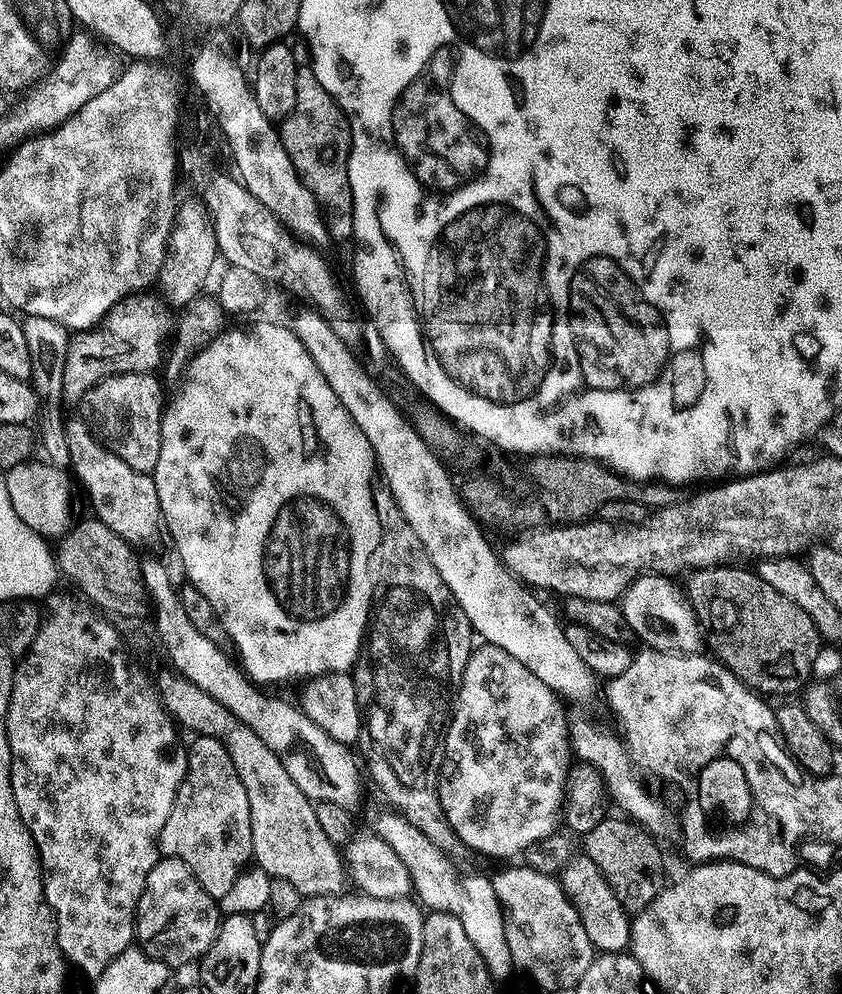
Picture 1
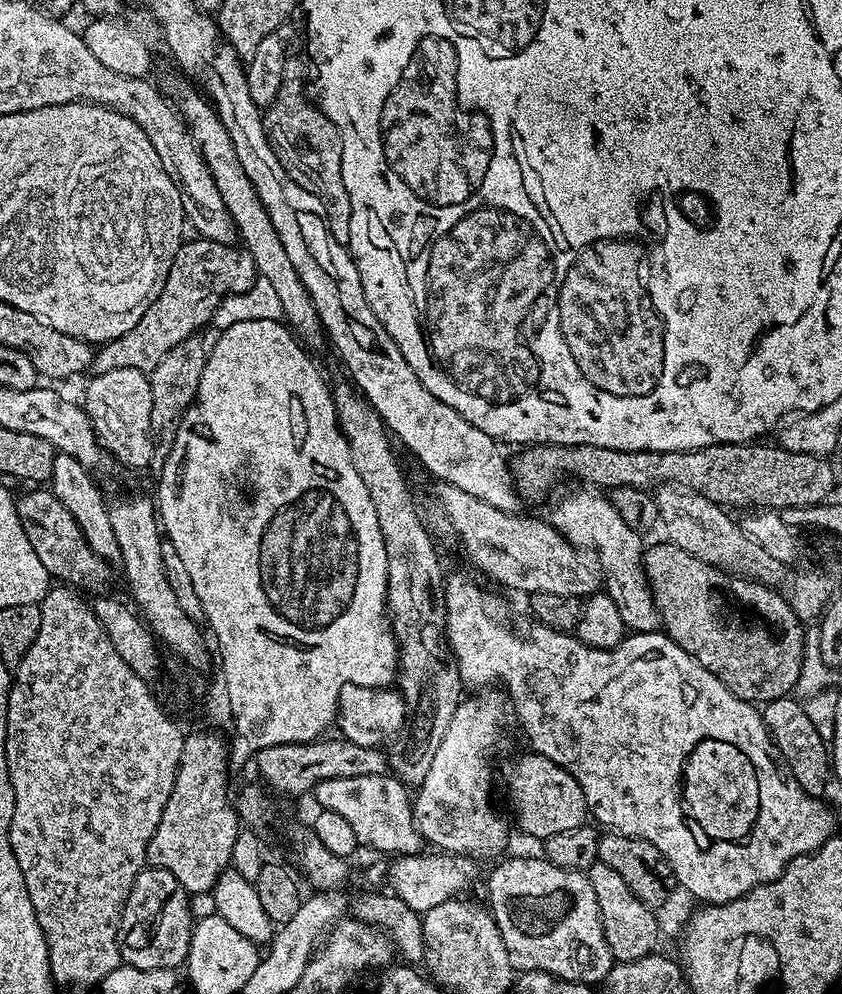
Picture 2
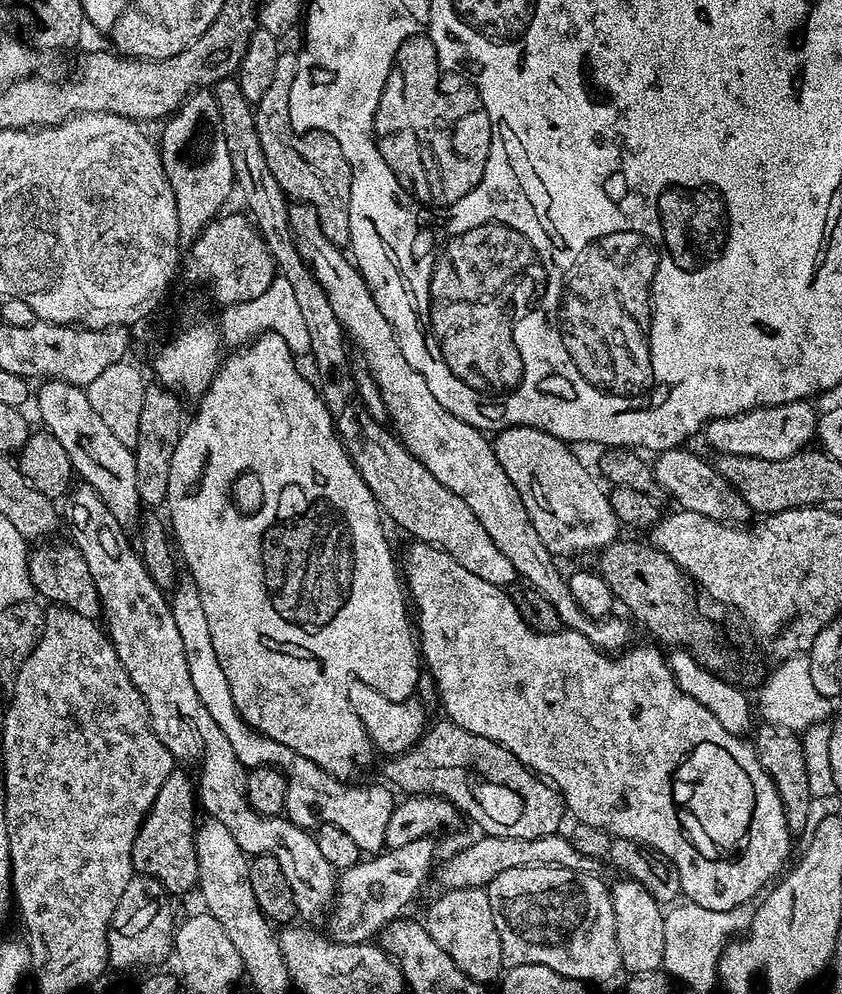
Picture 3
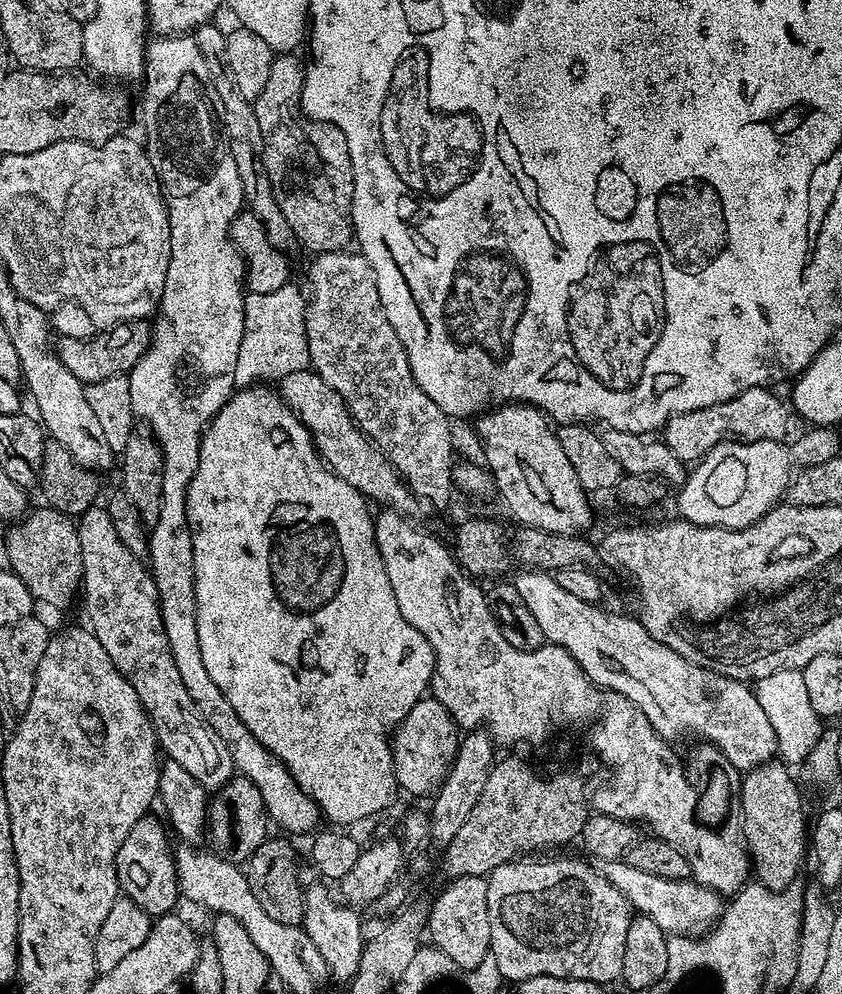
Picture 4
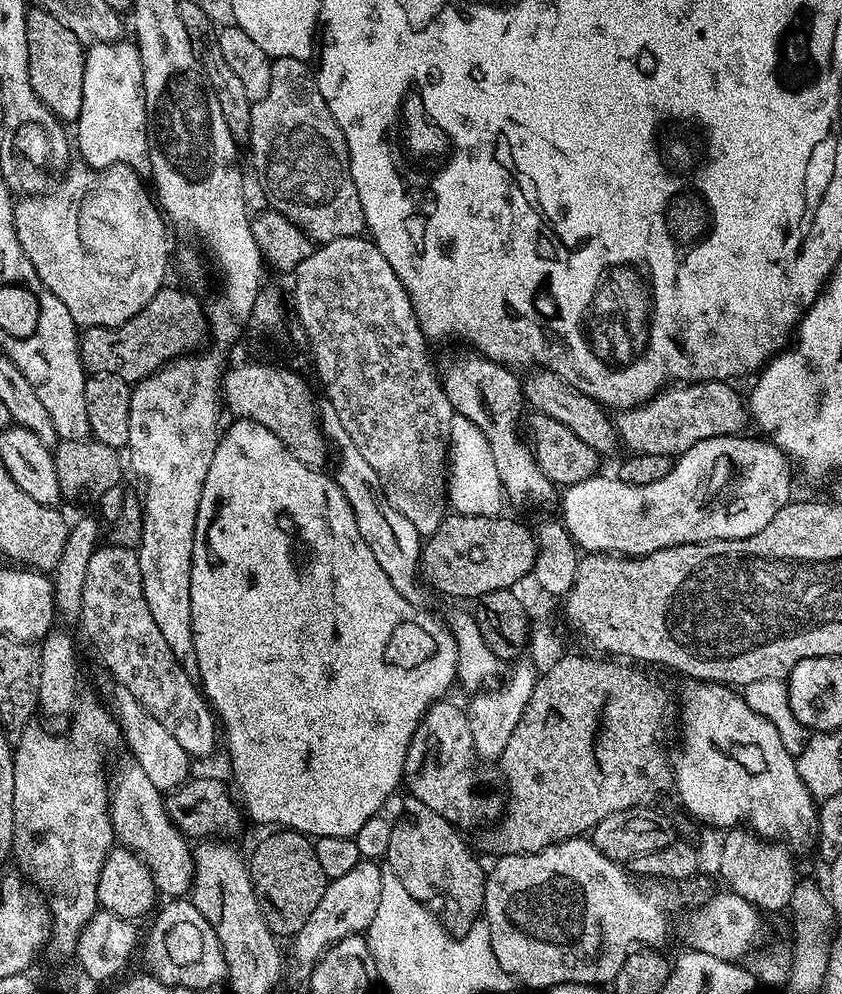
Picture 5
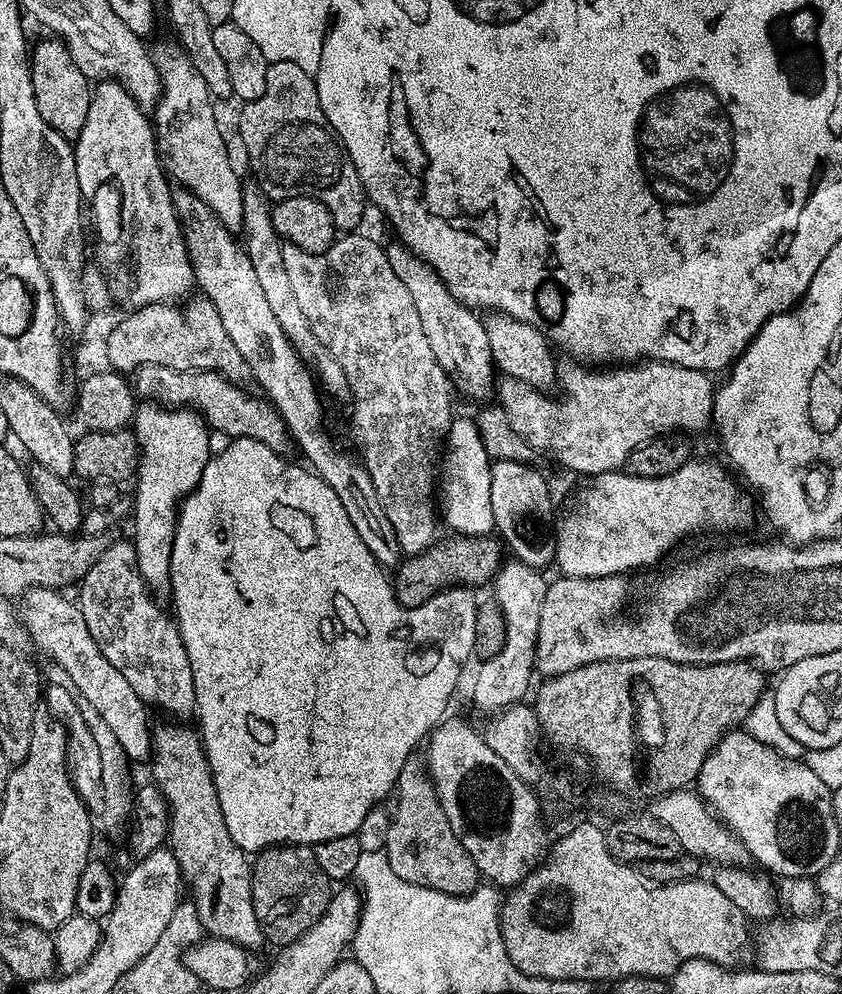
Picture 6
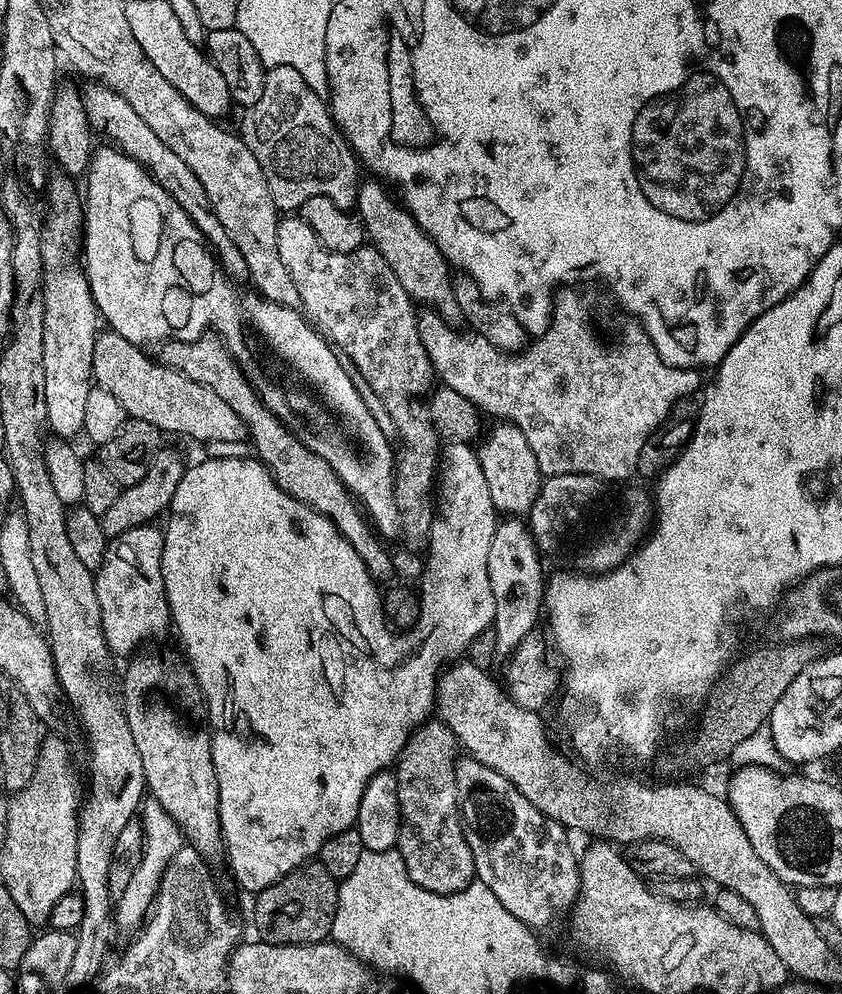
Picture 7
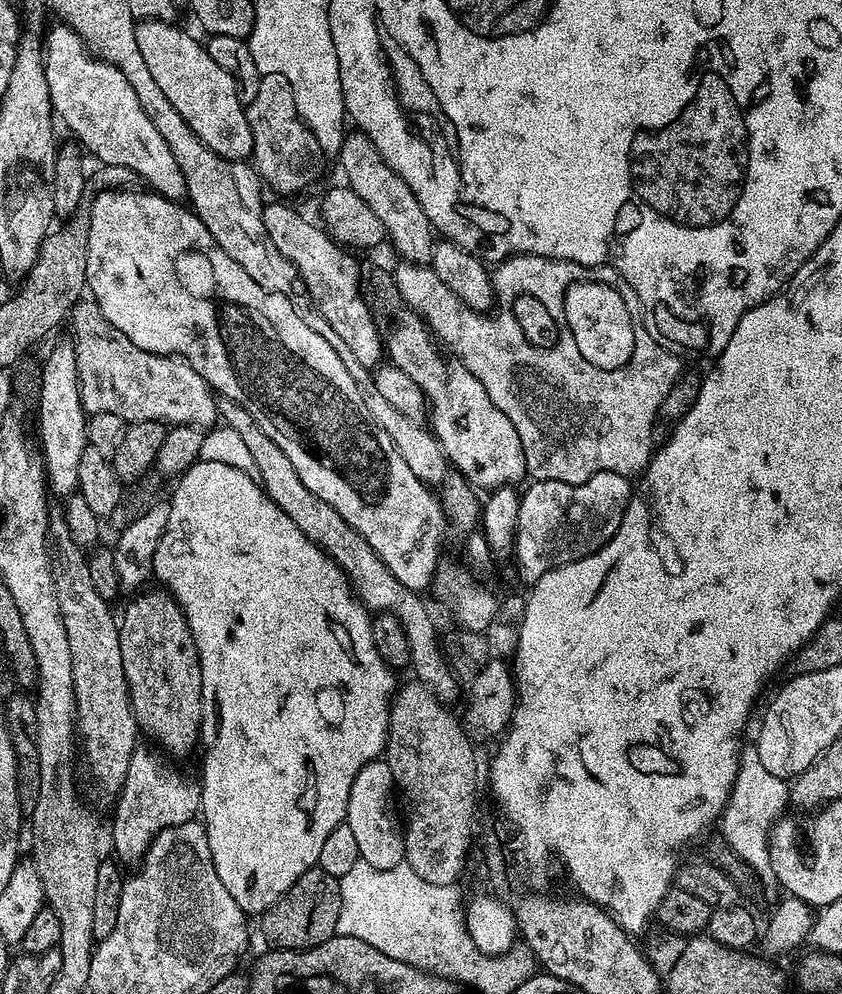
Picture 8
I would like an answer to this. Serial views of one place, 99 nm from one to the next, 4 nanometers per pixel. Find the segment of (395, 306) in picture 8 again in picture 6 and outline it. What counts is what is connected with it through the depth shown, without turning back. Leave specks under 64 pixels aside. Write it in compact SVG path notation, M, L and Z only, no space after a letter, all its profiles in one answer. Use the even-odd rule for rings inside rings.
M496 460L492 465L490 478L490 506L494 509L495 531L502 537L503 543L512 547L511 555L534 569L544 570L547 564L551 565L556 559L556 545L551 539L540 536L544 524L552 516L552 496L548 493L548 484L544 476L531 463L512 460Z

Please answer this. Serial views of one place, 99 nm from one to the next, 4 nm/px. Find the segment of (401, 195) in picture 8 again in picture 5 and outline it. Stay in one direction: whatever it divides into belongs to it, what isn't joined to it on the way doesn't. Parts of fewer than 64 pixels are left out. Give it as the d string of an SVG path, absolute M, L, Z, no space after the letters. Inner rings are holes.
M475 350L464 351L468 352L458 353L456 361L442 372L444 393L446 398L450 398L453 413L470 418L470 422L486 434L486 442L490 442L490 451L498 466L498 478L502 478L505 497L511 503L512 500L516 504L523 500L533 500L536 504L548 504L552 499L555 501L557 486L539 468L531 447L516 429L516 419L520 415L523 417L526 409L521 377L516 377L517 373L507 364L486 358Z

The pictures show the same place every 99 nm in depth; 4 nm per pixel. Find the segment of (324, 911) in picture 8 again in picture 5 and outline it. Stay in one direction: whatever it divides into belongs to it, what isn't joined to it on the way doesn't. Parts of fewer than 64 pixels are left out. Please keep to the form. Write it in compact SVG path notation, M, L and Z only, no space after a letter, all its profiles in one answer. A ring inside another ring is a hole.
M272 830L265 840L260 840L247 857L248 872L252 875L254 894L258 898L258 906L266 918L266 926L277 938L291 938L302 926L306 926L306 918L314 914L318 902L322 902L322 894L326 894L329 878L322 874L322 866L318 862L318 854L314 854L314 843L303 832L295 830Z

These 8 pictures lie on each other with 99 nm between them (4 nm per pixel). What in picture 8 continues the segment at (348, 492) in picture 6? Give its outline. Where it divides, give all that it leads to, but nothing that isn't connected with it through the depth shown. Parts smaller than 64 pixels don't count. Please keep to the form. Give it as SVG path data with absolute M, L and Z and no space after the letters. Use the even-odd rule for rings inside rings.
M63 22L47 29L43 37L44 42L44 69L46 70L46 86L50 88L50 102L52 111L73 132L81 149L100 164L110 166L126 166L126 170L134 170L141 181L148 180L147 187L158 196L164 196L170 201L180 202L188 195L186 180L178 162L174 162L174 154L170 154L170 146L154 130L154 122L150 122L148 115L142 110L138 102L138 94L134 94L134 86L126 82L122 73L103 60L97 60L84 44L84 39L73 28Z

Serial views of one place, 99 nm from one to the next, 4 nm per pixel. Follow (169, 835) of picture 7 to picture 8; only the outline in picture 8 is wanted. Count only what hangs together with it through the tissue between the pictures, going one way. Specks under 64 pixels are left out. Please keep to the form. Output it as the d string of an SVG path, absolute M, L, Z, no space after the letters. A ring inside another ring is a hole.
M137 746L134 754L130 754L130 770L126 770L126 782L122 782L115 797L116 809L112 812L115 855L121 861L129 860L132 866L143 861L158 832L197 819L200 811L200 784L192 781L186 773L171 768L167 764L169 761L155 747L147 747Z

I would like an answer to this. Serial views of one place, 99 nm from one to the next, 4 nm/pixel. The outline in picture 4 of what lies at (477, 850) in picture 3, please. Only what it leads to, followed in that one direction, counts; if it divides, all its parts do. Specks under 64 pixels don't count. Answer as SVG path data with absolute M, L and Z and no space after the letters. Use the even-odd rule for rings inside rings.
M627 858L619 860L598 860L594 867L618 894L626 898L628 907L639 915L654 918L658 926L666 934L704 934L709 931L722 913L722 897L719 892L697 884L695 880L671 880L658 878L658 874L646 874L646 870L638 870L638 866L630 866Z

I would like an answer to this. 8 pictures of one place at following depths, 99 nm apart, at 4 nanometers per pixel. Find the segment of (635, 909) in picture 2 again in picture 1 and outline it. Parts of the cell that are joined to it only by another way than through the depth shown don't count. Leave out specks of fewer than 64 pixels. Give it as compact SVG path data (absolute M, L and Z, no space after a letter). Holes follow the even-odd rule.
M573 854L570 862L559 873L558 879L564 885L564 891L572 897L580 910L580 917L592 939L593 949L600 952L622 952L632 943L632 921L630 914L622 906L622 902L614 894L610 882L594 866L590 857Z

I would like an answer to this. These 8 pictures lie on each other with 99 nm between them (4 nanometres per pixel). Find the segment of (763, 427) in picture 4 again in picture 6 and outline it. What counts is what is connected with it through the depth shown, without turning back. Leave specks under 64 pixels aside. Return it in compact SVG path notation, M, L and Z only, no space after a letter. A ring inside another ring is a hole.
M644 360L628 362L623 366L608 366L605 372L591 372L591 367L580 362L561 363L558 384L564 387L560 397L544 396L543 391L530 387L526 382L507 378L498 384L498 404L503 408L510 426L537 452L549 452L558 463L572 472L581 472L584 478L623 469L626 458L656 436L693 434L713 423L712 401L714 383L707 371L687 368L675 362Z

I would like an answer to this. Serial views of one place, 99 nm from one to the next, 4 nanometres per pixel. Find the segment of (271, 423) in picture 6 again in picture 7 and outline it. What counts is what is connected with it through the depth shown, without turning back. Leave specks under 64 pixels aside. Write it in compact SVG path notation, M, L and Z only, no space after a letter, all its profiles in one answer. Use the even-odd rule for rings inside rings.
M104 330L94 342L92 379L118 402L131 419L150 422L161 433L177 432L192 440L204 440L205 445L214 442L238 442L248 435L248 428L238 418L230 405L218 398L214 390L194 382L189 376L169 368L163 362L151 360L143 347L131 344L117 332Z

